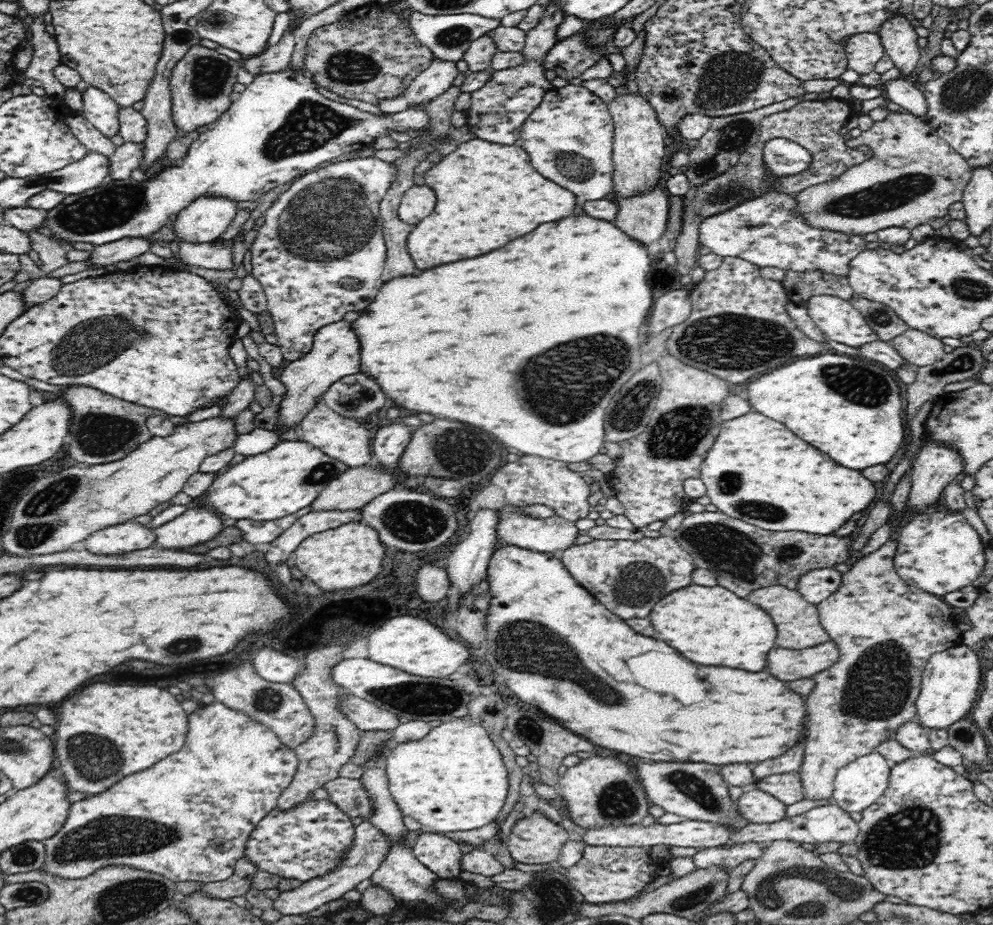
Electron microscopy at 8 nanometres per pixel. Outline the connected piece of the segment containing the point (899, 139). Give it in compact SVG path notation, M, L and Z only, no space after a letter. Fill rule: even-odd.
M890 112L882 121L874 121L866 131L847 140L848 146L870 146L874 157L850 167L834 180L814 185L797 193L797 212L814 228L827 228L852 235L866 235L890 227L912 228L929 224L930 219L942 218L949 207L962 201L964 186L973 168L935 130L922 119L906 112Z

